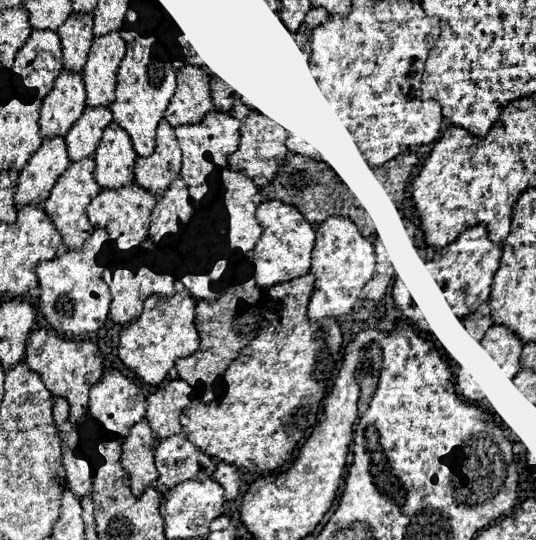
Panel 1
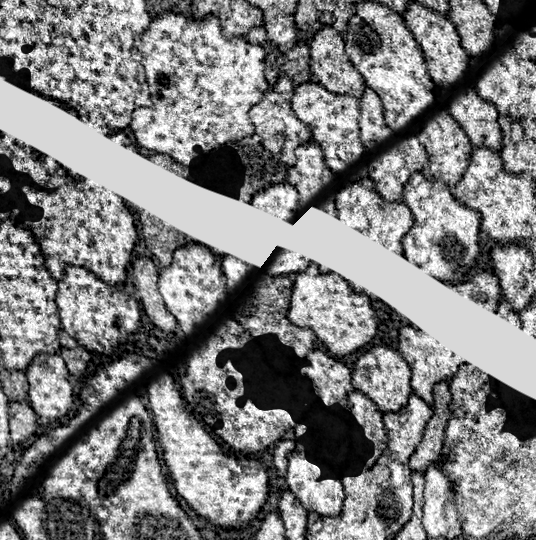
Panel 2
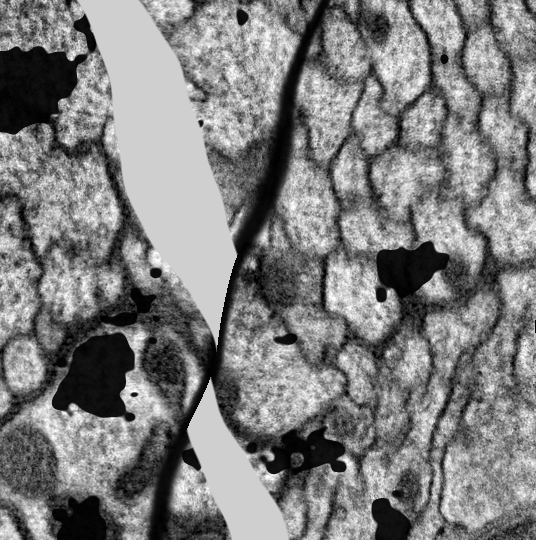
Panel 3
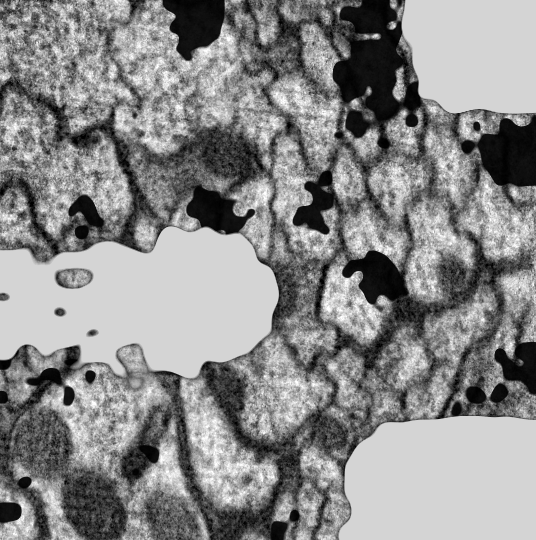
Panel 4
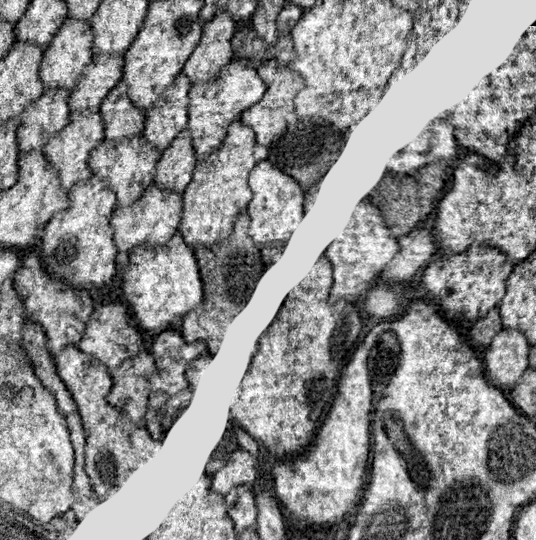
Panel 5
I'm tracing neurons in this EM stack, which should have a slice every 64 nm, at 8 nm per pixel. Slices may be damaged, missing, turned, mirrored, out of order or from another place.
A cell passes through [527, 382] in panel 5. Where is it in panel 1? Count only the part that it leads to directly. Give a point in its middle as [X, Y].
[524, 384]

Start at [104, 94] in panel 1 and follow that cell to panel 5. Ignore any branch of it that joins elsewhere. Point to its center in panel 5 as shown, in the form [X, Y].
[120, 13]

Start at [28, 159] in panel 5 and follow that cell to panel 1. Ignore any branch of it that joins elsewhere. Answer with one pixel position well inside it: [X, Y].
[7, 268]

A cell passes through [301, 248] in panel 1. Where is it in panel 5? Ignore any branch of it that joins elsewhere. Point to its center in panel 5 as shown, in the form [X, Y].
[275, 209]

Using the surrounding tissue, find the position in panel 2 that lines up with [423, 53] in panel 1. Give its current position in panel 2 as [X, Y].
[149, 72]

